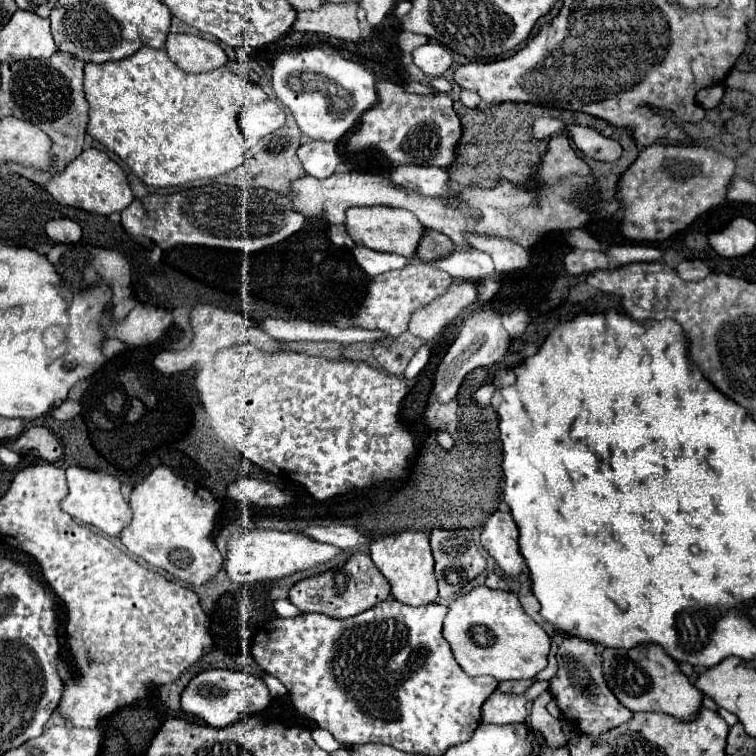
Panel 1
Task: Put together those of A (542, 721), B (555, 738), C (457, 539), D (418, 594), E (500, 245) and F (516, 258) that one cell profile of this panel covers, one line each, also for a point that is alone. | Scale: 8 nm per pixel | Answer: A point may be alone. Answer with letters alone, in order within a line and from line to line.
A B
C
D
E F

